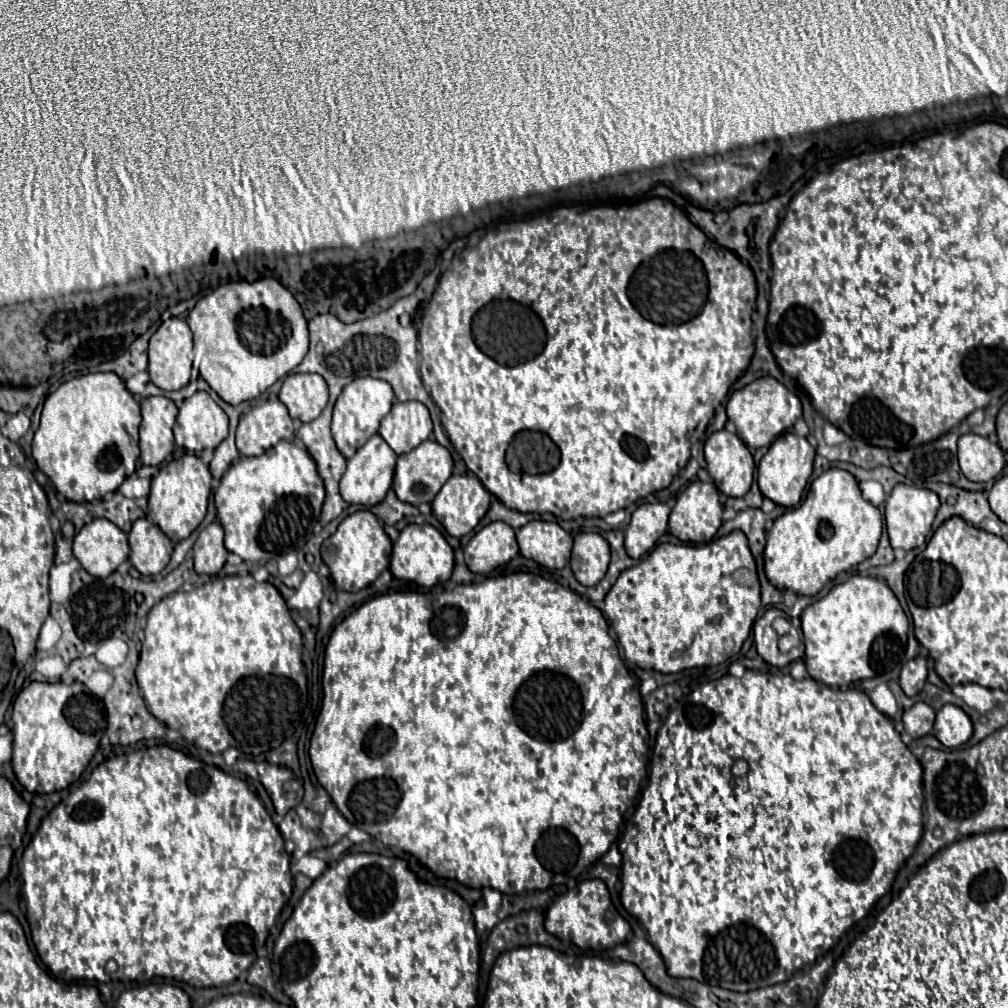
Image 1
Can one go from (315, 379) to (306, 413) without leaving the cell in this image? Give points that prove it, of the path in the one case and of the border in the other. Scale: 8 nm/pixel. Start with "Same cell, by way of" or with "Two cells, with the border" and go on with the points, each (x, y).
Same cell, by way of (313, 413)

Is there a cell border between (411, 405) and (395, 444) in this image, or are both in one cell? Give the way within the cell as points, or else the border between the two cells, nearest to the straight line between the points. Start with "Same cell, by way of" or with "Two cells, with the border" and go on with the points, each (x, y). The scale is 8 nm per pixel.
Same cell, by way of (400, 411), (400, 423)

